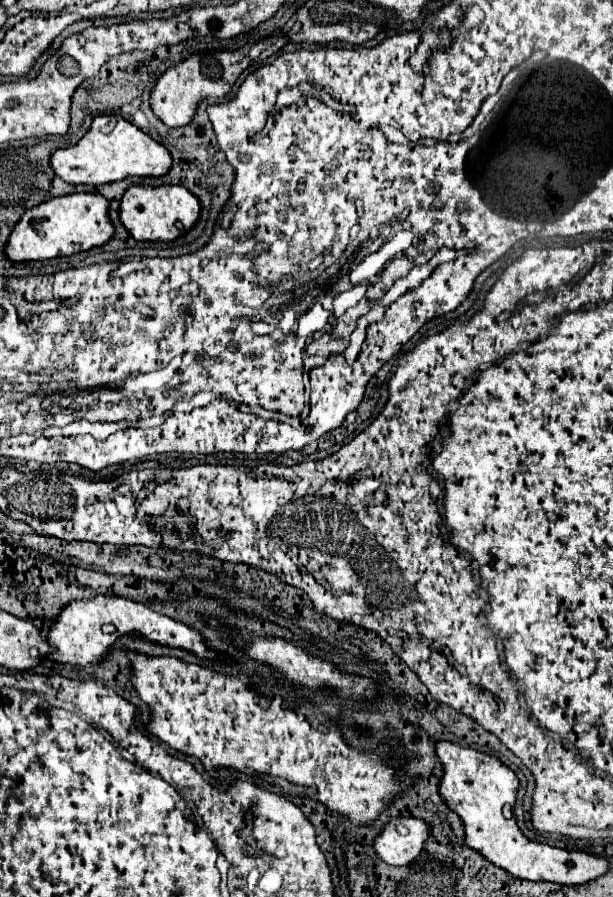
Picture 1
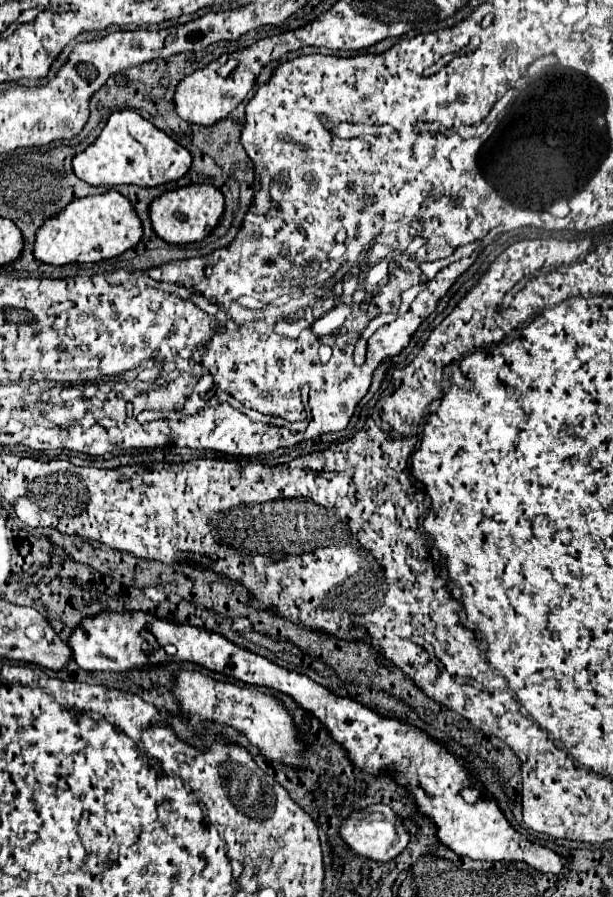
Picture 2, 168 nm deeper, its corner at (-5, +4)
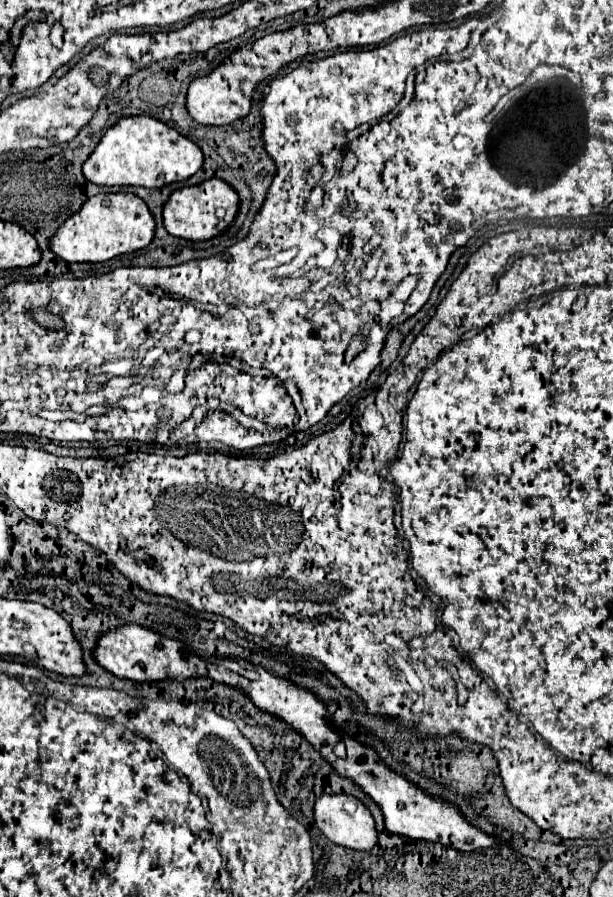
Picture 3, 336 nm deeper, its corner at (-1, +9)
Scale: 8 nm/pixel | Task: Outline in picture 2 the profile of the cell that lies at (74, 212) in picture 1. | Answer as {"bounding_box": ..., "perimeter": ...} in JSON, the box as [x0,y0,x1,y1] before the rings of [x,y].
{"bounding_box":[33,191,141,265],"perimeter":[[[107,191],[103,195],[89,195],[71,201],[61,213],[45,219],[43,225],[37,229],[33,255],[37,261],[47,265],[95,263],[121,255],[123,251],[135,247],[141,235],[141,221],[131,203],[121,193]]]}

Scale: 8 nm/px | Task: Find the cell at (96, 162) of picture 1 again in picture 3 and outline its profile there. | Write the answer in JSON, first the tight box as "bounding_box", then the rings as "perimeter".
{"bounding_box":[83,116,203,188],"perimeter":[[[149,116],[121,118],[107,134],[101,138],[95,152],[83,164],[83,174],[89,182],[101,186],[143,186],[143,188],[163,188],[173,182],[183,182],[191,178],[203,166],[201,148],[181,136],[167,124]]]}

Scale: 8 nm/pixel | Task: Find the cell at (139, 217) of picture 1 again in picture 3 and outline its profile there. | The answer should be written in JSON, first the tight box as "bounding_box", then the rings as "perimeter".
{"bounding_box":[163,178,239,242],"perimeter":[[[211,178],[205,180],[203,184],[197,186],[185,186],[179,188],[171,194],[169,202],[165,204],[163,210],[163,222],[169,234],[185,238],[185,240],[195,240],[195,242],[203,242],[203,240],[211,240],[219,234],[223,234],[231,222],[235,220],[237,212],[239,212],[239,194],[235,192],[233,186],[229,186],[227,182],[219,180],[219,178]]]}

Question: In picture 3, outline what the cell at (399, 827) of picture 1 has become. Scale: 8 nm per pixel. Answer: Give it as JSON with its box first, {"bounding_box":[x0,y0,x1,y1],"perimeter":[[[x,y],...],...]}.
{"bounding_box":[313,796,377,850],"perimeter":[[[321,796],[313,804],[315,826],[335,844],[351,850],[371,850],[377,844],[373,816],[359,802],[355,814],[347,814],[337,796]]]}

